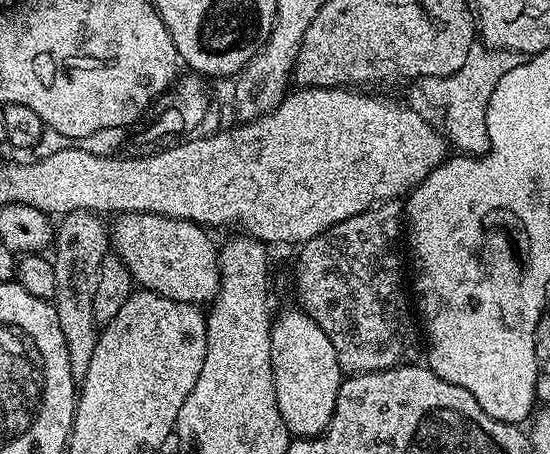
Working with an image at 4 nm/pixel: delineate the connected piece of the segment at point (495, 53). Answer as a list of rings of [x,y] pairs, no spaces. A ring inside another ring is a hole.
[[[475,41],[470,46],[470,54],[465,58],[465,66],[441,79],[424,77],[419,86],[424,100],[443,114],[444,133],[450,143],[460,153],[466,155],[483,155],[487,152],[490,140],[487,134],[487,110],[489,100],[497,82],[517,66],[524,64],[526,53],[505,51],[503,49],[490,49],[482,41]]]

